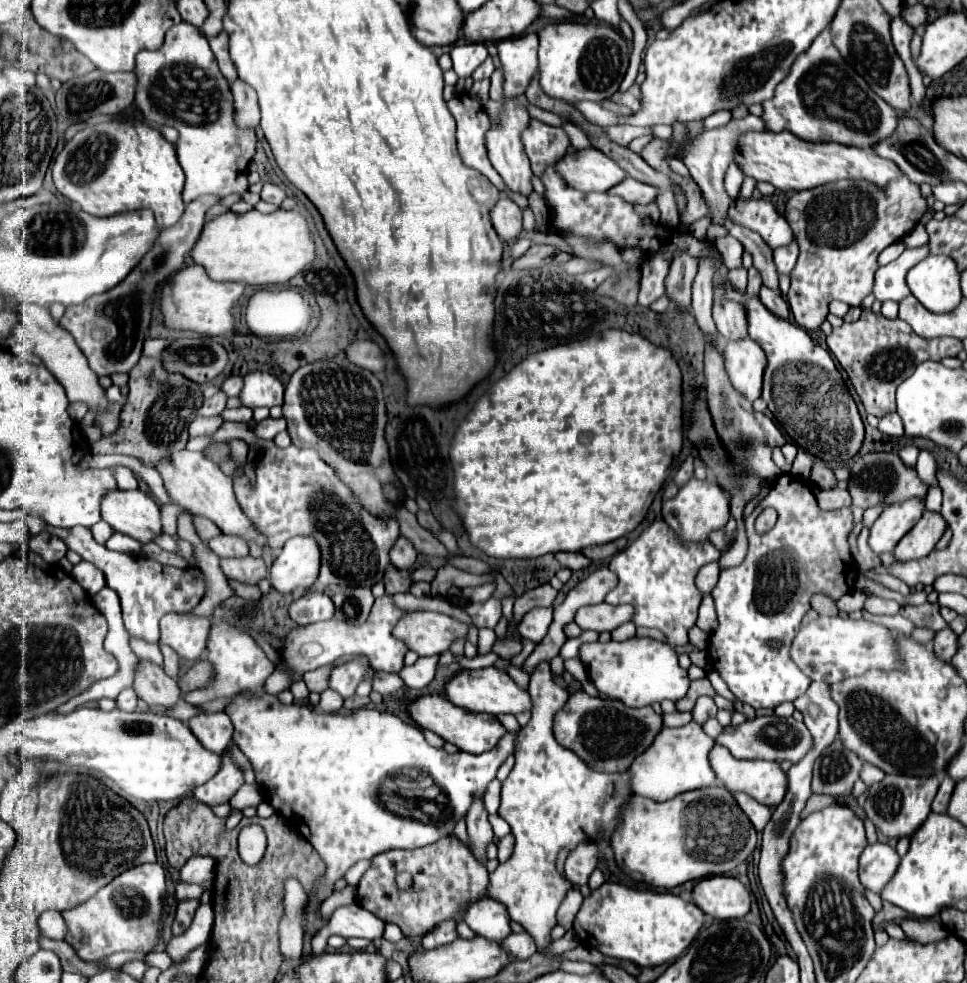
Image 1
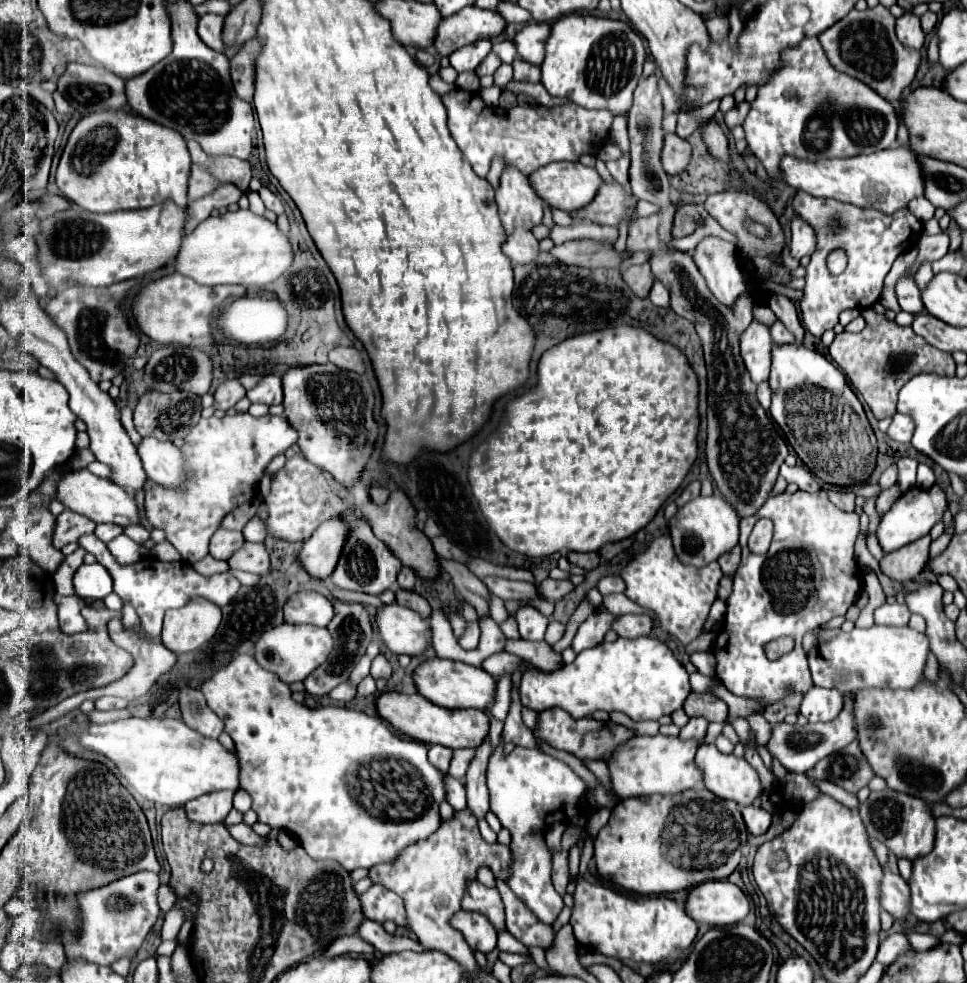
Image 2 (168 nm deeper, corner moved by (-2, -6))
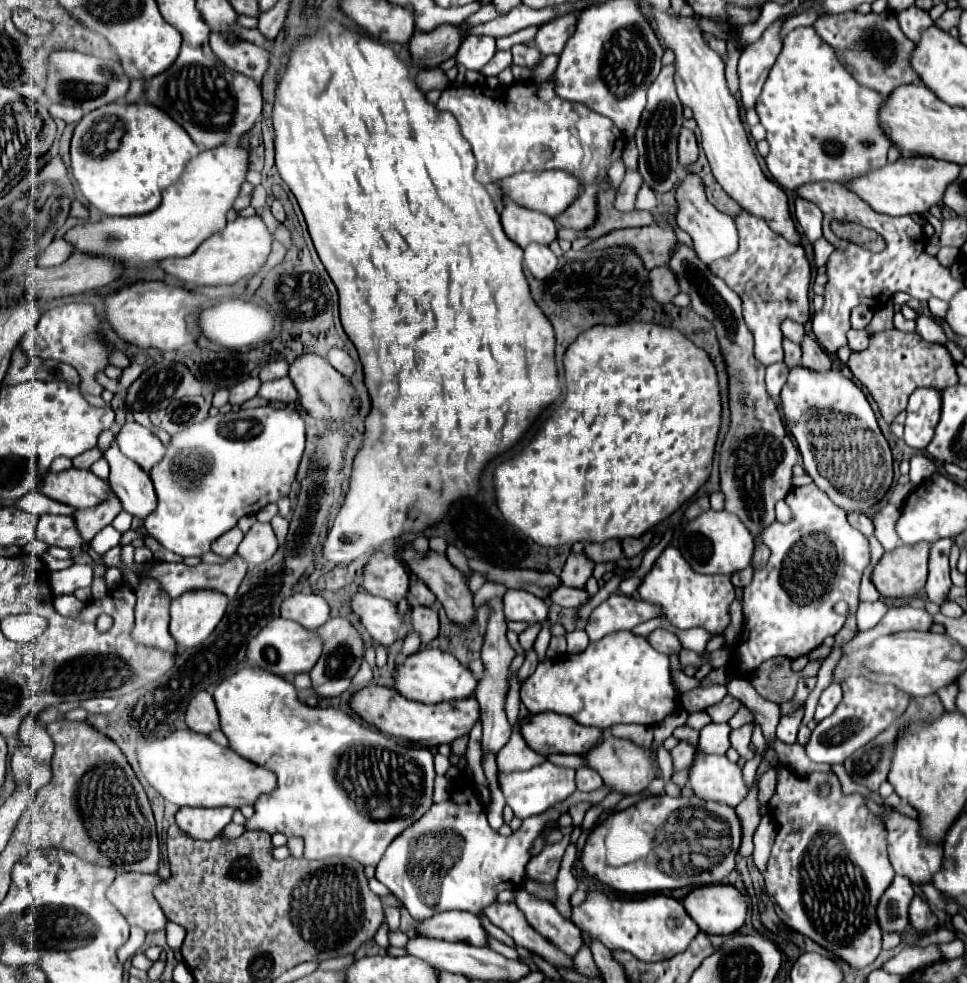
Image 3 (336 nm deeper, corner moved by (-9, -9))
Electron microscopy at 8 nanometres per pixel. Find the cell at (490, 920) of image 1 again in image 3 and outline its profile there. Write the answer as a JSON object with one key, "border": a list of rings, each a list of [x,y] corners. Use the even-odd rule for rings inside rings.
{"border":[[[447,911],[439,913],[417,925],[419,935],[445,939],[445,941],[463,941],[477,947],[489,947],[489,935],[483,929],[479,915]]]}

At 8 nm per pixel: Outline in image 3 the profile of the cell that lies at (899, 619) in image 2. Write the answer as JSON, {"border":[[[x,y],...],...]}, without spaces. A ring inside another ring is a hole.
{"border":[[[909,605],[891,607],[885,613],[885,617],[871,631],[855,635],[843,647],[843,653],[851,651],[855,647],[865,647],[865,645],[869,645],[873,639],[877,639],[881,635],[891,635],[891,633],[899,633],[899,631],[909,631],[909,629],[927,631],[929,625],[931,625],[931,615],[925,609],[915,609],[915,607],[909,607]]]}

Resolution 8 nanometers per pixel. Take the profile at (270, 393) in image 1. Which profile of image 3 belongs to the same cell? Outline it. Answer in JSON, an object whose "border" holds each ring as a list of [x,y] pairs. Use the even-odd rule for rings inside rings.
{"border":[[[281,377],[269,383],[263,383],[259,389],[259,397],[267,401],[283,401],[283,403],[295,403],[297,401],[297,391],[291,383],[289,377]]]}

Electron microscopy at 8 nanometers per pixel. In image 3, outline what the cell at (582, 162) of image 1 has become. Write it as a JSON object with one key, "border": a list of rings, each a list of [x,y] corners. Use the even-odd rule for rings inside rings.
{"border":[[[533,171],[533,173],[515,173],[513,177],[501,179],[497,181],[497,185],[501,185],[511,201],[517,201],[523,207],[547,213],[551,217],[561,215],[581,193],[583,185],[581,181],[577,181],[577,177],[573,177],[567,171]]]}

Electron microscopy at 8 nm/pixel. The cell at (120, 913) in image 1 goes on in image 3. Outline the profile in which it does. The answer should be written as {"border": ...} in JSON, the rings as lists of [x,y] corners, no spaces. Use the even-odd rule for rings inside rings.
{"border":[[[121,873],[107,889],[107,897],[129,925],[143,927],[147,933],[153,933],[163,929],[167,923],[167,917],[153,897],[153,889],[161,881],[163,879],[159,875]]]}

